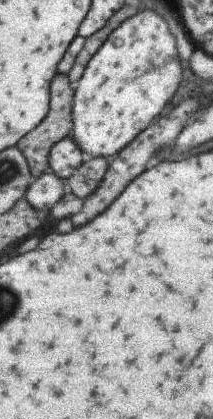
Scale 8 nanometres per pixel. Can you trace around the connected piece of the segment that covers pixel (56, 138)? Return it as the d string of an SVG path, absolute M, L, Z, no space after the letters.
M58 73L52 82L52 99L50 100L50 111L47 118L37 128L34 128L28 135L20 140L18 147L28 157L28 163L33 178L38 179L42 174L51 171L50 152L60 140L67 138L74 132L74 122L72 117L74 96L76 89L69 76Z

